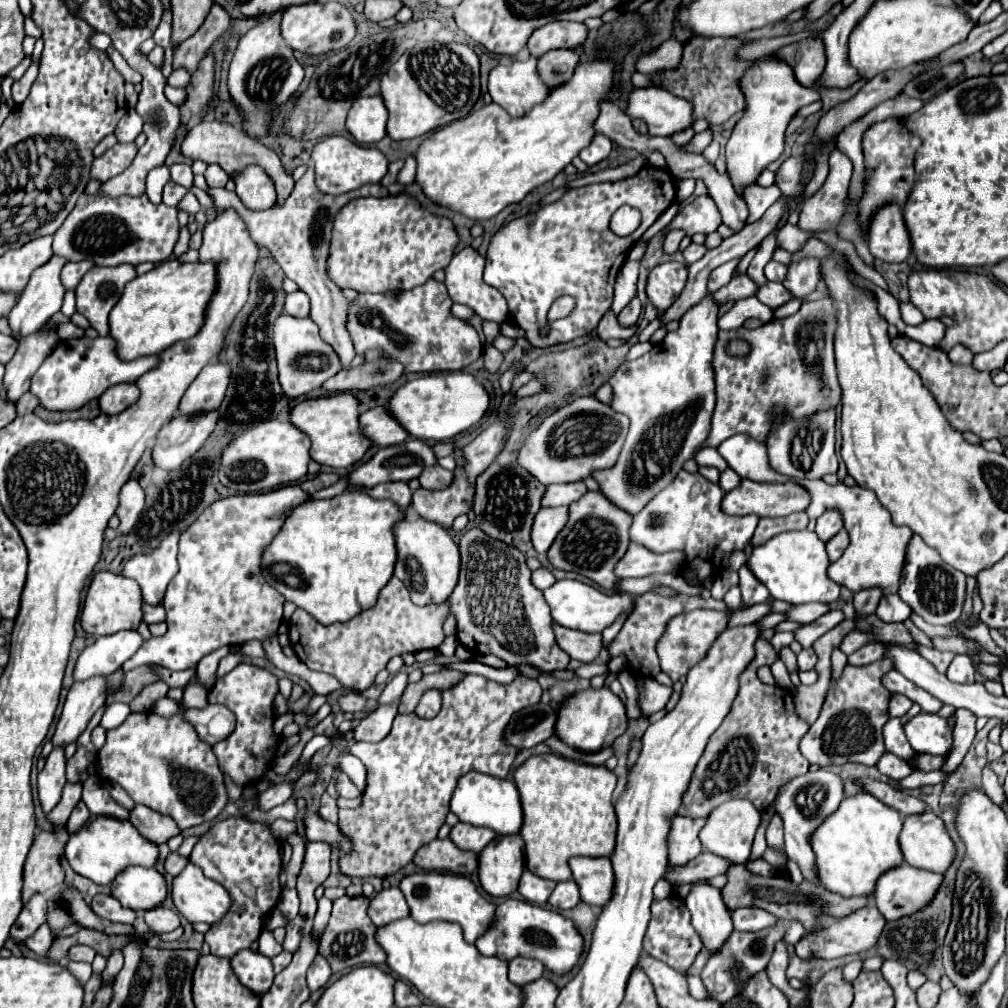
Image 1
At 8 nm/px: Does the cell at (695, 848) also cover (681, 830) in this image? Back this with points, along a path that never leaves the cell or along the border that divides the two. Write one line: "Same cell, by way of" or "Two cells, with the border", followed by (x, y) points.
Same cell, by way of (694, 848)

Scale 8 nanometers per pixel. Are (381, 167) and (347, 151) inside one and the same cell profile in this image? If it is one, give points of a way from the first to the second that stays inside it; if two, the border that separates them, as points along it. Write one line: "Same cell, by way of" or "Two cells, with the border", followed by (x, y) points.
Same cell, by way of (362, 165)

